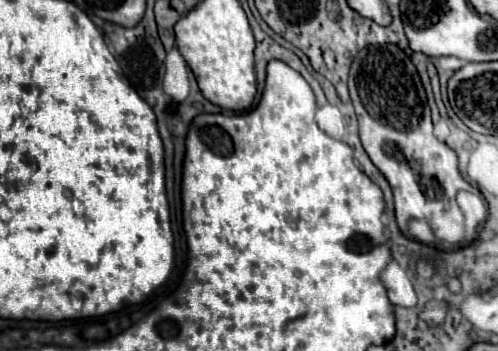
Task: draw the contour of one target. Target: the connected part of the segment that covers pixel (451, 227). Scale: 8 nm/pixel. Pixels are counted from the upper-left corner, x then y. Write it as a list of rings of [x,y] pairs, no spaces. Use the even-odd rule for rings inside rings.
[[[394,44],[362,48],[350,68],[350,98],[360,124],[360,140],[394,194],[398,228],[408,234],[408,218],[426,220],[436,238],[458,244],[464,238],[464,214],[456,204],[458,190],[472,190],[458,170],[458,156],[432,132],[430,106],[412,60]]]

